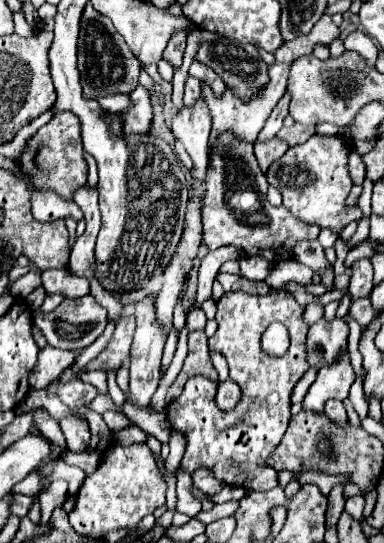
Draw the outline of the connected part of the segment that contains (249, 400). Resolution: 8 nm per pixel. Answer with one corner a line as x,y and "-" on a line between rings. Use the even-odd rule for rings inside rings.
238,290
226,292
218,300
218,330
210,338
210,348
226,356
230,378
240,386
242,396
236,408
224,412
214,404
218,382
199,375
191,377
184,386
184,392
168,404
166,416
170,426
182,430
188,440
180,466
190,474
202,466
208,466
212,468
216,480
222,480
228,486
242,486
246,490
270,490
276,486
276,470
266,468
264,460
284,436
290,420
292,390
302,374
310,368
306,360
308,324
302,316
304,306
300,306
288,294
254,296
-
272,322
282,322
290,334
290,346
282,356
270,356
260,346
260,338

